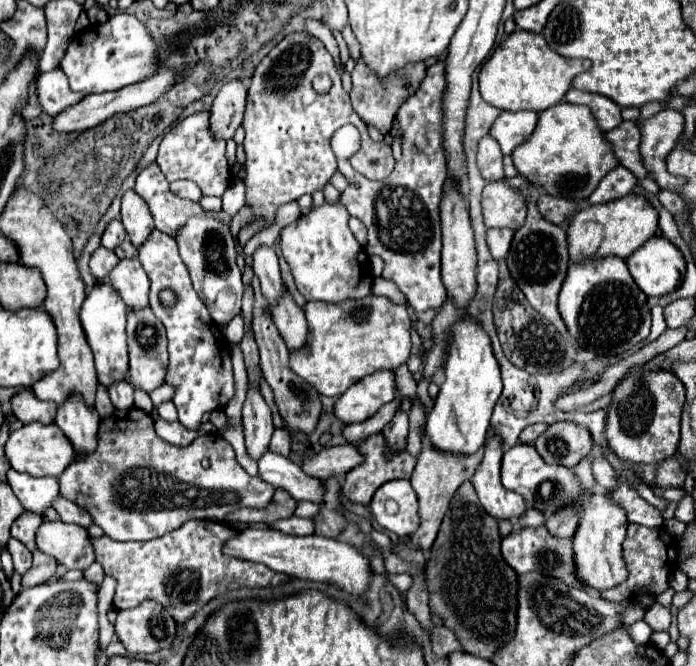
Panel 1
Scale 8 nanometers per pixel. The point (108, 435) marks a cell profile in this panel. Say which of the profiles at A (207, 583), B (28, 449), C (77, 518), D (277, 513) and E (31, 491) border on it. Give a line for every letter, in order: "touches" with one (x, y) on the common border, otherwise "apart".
A: touches (165, 533)
B: touches (66, 468)
C: touches (79, 506)
D: touches (251, 507)
E: touches (58, 485)

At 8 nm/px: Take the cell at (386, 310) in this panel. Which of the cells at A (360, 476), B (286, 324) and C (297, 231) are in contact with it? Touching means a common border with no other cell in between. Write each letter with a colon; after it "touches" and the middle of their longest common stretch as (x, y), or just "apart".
A: apart
B: touches (306, 334)
C: touches (339, 301)

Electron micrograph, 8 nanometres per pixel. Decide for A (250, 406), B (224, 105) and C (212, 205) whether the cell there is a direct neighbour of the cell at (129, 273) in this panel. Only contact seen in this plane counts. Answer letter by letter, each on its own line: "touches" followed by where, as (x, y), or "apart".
A: apart
B: apart
C: apart

